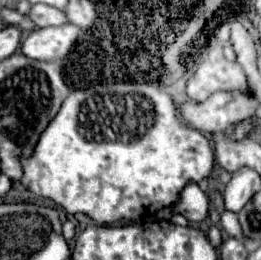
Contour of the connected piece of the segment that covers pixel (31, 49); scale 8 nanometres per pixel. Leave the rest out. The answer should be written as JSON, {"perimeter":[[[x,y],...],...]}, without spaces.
{"perimeter":[[[62,24],[62,26],[50,26],[30,32],[22,40],[22,52],[28,58],[34,60],[56,60],[66,58],[72,44],[76,42],[80,34],[80,28],[74,24]]]}

